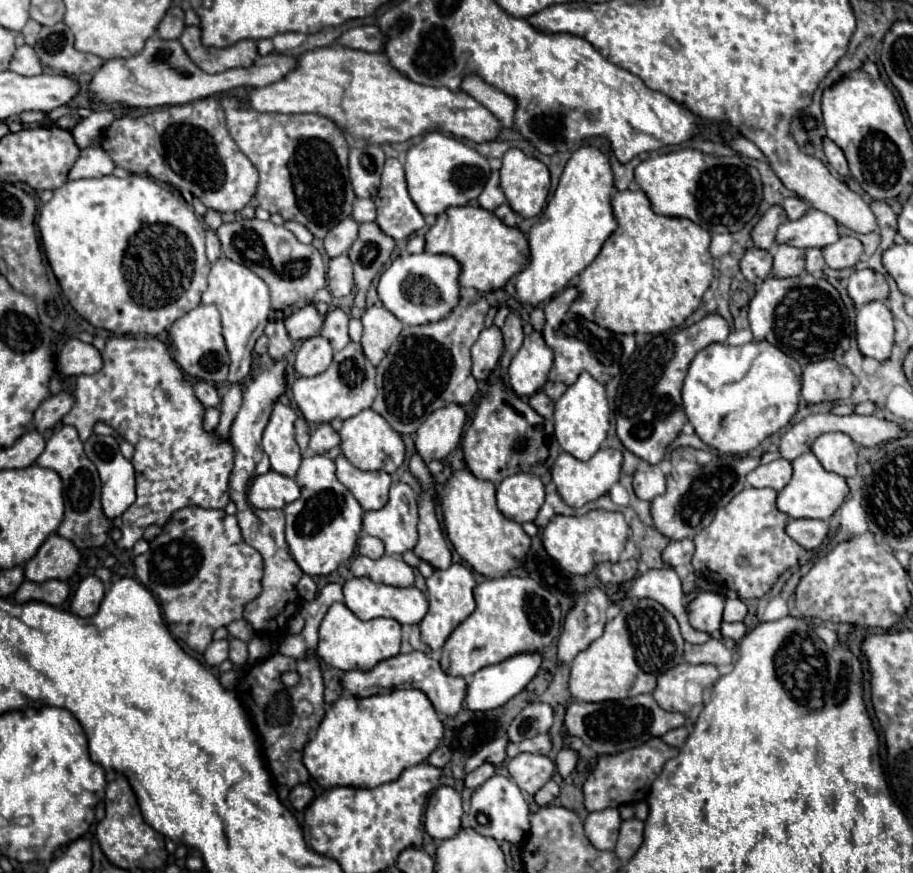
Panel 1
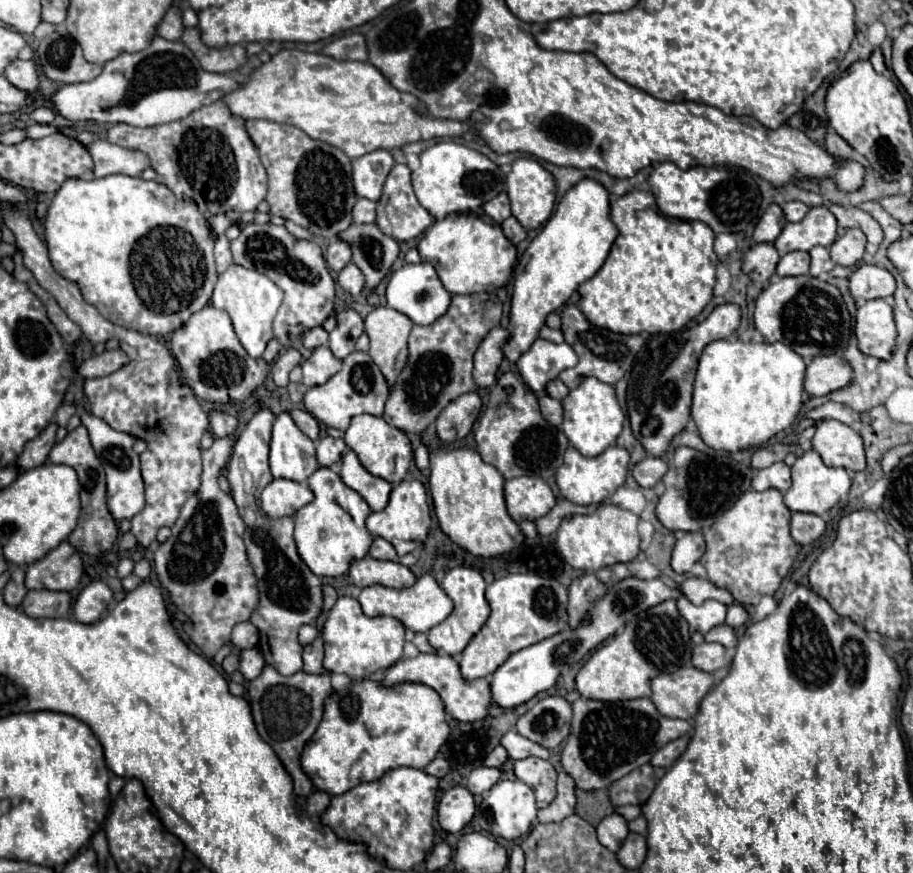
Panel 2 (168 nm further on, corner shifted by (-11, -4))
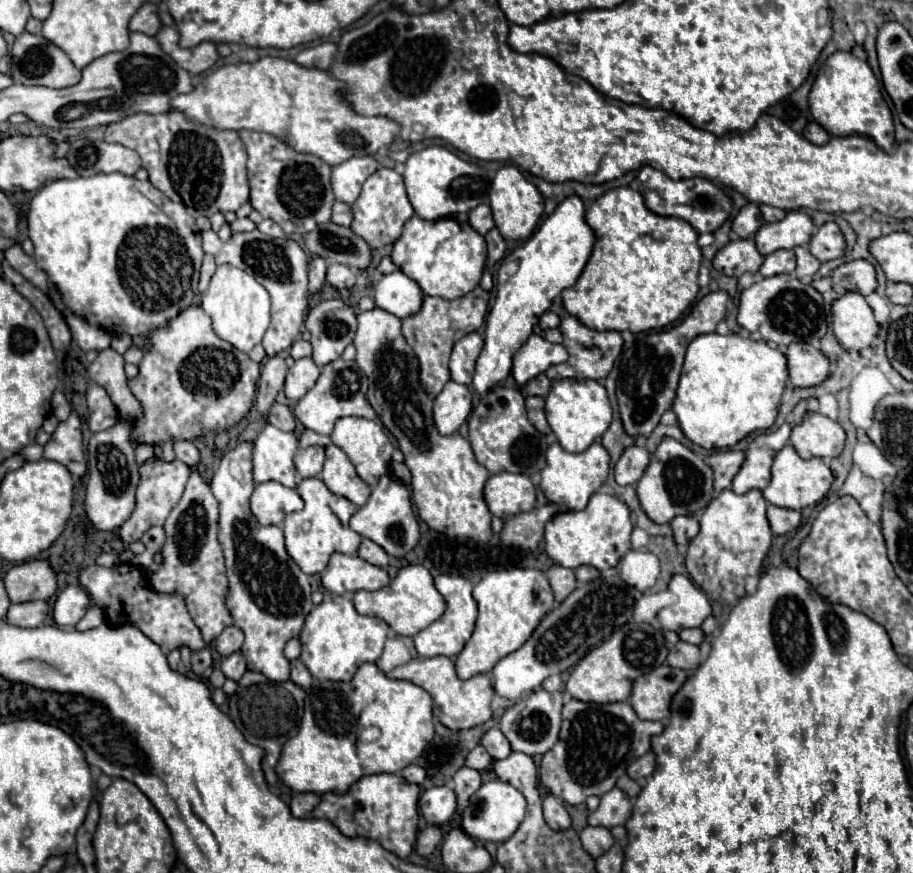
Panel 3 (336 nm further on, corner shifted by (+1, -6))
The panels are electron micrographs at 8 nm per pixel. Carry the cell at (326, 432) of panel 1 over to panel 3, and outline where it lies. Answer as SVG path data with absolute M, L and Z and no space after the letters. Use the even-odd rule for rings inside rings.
M306 447L300 455L296 455L294 459L298 473L306 479L306 477L316 477L322 471L324 465L324 447Z

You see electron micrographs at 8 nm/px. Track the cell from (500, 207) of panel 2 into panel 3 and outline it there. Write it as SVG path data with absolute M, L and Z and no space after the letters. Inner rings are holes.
M478 205L478 207L474 207L474 211L470 211L470 225L478 231L478 233L482 233L482 235L486 235L492 227L494 227L494 219L492 219L492 209L490 209L490 205Z

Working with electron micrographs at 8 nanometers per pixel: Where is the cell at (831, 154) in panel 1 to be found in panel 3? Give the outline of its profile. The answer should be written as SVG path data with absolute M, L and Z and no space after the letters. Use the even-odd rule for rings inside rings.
M810 121L804 129L804 137L814 143L814 145L826 145L830 141L830 135L816 123L816 121Z

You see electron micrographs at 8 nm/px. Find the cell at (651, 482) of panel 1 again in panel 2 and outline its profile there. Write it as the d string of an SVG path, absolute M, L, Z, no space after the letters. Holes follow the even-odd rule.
M648 455L644 457L642 461L638 461L632 469L632 477L634 481L640 485L640 487L646 487L646 489L652 489L660 483L660 479L666 475L666 459L662 457L654 457L654 455Z

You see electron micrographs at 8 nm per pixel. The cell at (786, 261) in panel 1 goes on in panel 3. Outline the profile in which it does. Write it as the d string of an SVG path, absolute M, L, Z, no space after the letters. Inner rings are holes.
M778 249L770 255L766 255L762 267L760 267L760 273L764 277L770 277L770 275L780 275L780 273L788 273L792 275L796 269L796 259L794 259L794 251L788 251L788 249Z

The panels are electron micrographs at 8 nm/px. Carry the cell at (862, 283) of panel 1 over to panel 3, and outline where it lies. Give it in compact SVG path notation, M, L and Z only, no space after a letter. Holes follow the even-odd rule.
M864 259L846 261L840 267L836 267L832 273L832 281L832 287L838 295L844 295L846 291L856 291L866 297L878 287L874 265Z

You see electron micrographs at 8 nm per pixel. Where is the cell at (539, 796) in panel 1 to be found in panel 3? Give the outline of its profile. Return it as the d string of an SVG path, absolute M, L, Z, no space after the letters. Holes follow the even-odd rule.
M546 793L546 797L544 797L544 819L552 829L570 827L570 815L564 809L562 799L552 793Z

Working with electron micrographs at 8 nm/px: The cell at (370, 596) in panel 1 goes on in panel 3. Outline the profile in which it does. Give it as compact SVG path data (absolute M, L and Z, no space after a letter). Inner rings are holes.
M408 565L398 571L388 587L378 591L356 591L354 593L354 607L360 615L372 615L384 619L398 635L416 635L418 631L426 629L430 623L438 621L446 609L442 595L434 587L434 579L430 571L422 565Z

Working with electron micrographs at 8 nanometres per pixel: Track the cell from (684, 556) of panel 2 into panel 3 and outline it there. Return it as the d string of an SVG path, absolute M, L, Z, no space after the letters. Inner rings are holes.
M690 515L690 517L678 517L678 519L674 519L672 523L672 531L674 531L674 541L676 541L676 545L680 547L680 549L686 549L688 547L688 543L690 543L690 539L694 539L694 535L698 533L698 529L700 529L700 525L698 525L698 519L694 517L694 515Z

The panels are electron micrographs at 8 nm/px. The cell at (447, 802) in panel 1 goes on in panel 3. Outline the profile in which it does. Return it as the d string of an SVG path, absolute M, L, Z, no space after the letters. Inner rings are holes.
M430 787L420 797L420 811L428 825L444 825L456 813L456 795L452 787Z

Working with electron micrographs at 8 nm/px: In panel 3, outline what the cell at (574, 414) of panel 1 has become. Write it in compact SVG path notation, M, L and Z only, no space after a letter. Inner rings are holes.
M562 379L552 383L550 395L546 397L546 417L558 443L568 453L582 453L608 429L612 421L612 407L602 383L590 379L584 381Z

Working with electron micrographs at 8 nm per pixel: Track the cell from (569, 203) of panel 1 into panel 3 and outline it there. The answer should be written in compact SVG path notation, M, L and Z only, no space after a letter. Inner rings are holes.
M570 195L540 223L524 245L516 247L502 261L497 273L496 303L488 313L484 349L476 361L472 387L478 393L490 391L490 387L502 383L510 375L514 353L524 347L540 315L552 305L552 299L578 281L590 259L594 241L594 231L586 223L584 201L578 195Z

